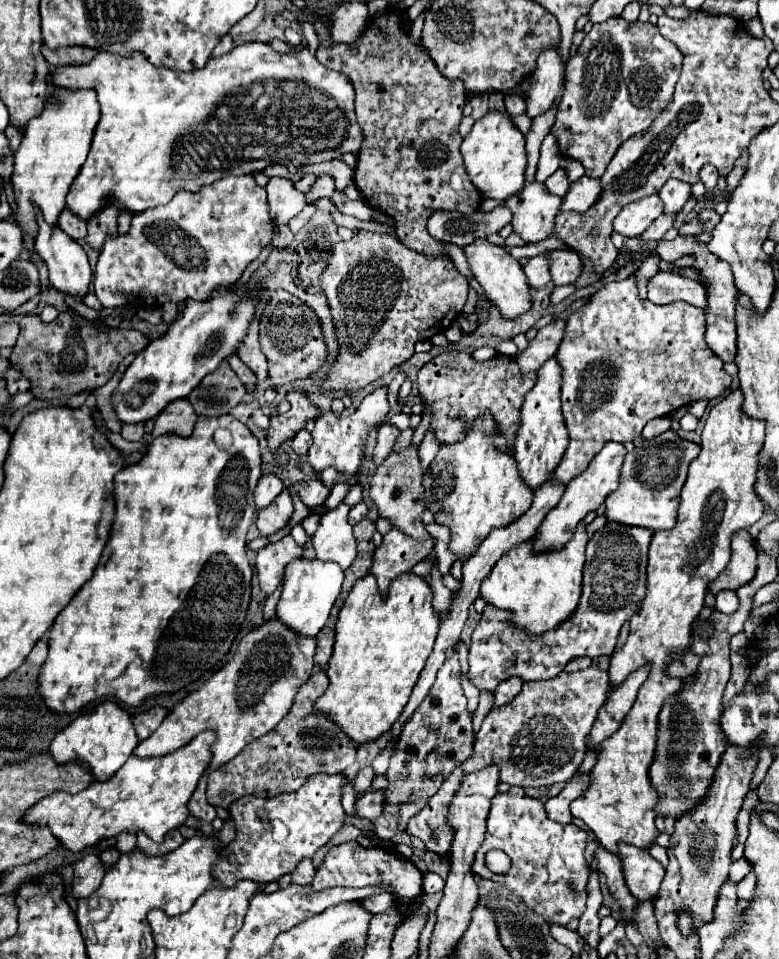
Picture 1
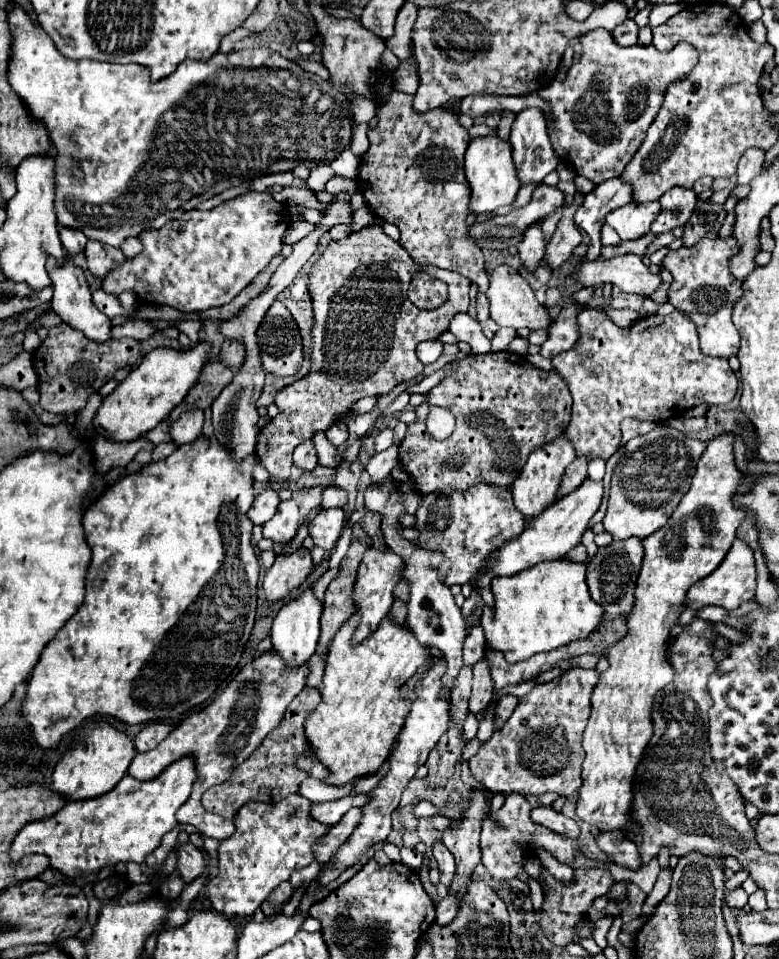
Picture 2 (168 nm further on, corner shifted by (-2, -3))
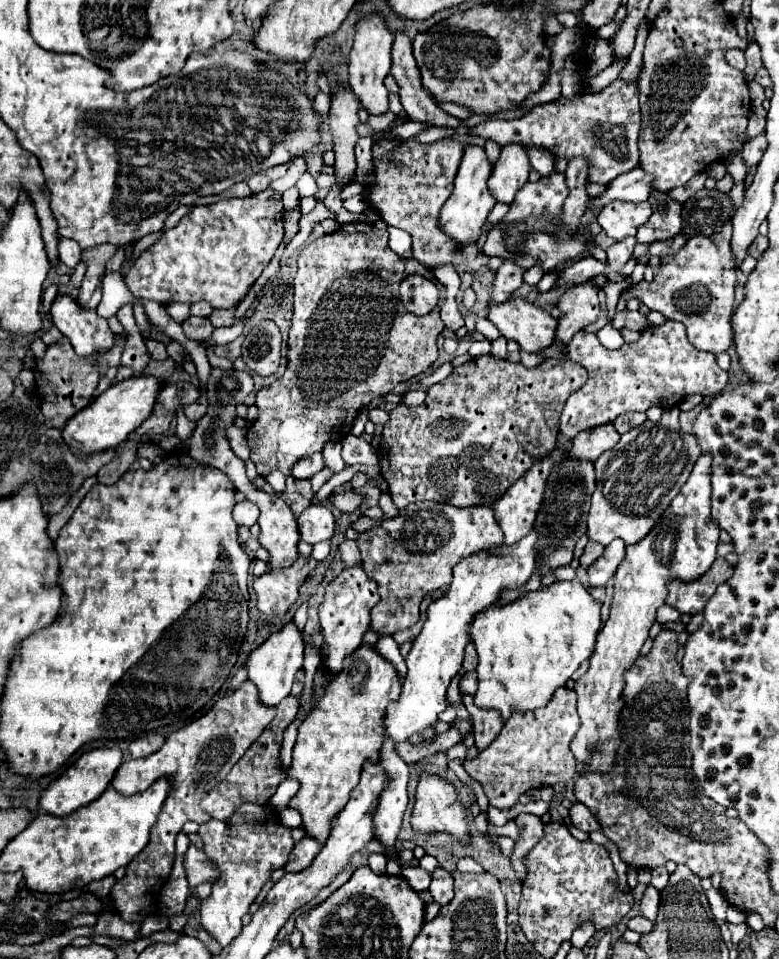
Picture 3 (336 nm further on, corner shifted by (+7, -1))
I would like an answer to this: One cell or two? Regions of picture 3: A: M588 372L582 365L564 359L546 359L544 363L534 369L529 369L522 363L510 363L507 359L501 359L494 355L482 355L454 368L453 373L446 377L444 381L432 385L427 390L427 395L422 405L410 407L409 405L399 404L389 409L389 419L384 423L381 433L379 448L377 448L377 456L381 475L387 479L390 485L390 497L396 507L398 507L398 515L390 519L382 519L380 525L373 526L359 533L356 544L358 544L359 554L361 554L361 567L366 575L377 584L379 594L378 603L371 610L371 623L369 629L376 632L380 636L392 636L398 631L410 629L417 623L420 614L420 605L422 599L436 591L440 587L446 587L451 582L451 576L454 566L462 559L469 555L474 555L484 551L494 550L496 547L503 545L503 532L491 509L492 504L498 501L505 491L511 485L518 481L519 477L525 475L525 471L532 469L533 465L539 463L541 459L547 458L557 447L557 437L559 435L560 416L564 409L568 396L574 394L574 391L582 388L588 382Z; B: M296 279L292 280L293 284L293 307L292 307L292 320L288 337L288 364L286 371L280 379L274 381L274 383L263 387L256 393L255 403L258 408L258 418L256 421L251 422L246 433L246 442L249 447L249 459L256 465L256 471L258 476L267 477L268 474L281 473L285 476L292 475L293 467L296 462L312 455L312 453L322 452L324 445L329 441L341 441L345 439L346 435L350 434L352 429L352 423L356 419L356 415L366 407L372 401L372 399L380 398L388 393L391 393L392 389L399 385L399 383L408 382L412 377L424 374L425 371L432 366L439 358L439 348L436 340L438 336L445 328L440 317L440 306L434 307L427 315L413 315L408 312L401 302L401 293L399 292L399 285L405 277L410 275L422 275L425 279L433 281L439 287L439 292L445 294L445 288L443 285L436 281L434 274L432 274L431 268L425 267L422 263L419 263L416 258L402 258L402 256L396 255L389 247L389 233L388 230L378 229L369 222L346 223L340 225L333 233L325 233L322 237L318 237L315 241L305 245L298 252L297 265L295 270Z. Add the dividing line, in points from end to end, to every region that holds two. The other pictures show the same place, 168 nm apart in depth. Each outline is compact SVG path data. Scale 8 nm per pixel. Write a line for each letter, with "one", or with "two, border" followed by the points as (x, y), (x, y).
A: two, border (490, 507), (460, 507), (438, 501), (421, 500), (409, 502), (400, 510)
B: one

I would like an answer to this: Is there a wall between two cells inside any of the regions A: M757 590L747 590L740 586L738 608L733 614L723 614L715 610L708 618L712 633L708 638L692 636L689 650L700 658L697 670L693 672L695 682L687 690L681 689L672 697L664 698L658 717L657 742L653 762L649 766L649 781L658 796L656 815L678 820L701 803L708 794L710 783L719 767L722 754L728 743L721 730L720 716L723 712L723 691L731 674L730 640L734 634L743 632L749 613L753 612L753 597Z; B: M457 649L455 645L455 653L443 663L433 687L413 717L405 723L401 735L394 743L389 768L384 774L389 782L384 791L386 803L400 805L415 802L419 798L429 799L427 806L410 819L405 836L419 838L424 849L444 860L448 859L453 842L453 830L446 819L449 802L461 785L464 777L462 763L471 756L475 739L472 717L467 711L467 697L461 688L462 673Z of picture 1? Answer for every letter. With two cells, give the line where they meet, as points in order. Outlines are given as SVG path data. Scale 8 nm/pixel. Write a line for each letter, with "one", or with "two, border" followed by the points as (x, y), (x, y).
A: one
B: two, border (461, 765), (442, 782), (429, 799)

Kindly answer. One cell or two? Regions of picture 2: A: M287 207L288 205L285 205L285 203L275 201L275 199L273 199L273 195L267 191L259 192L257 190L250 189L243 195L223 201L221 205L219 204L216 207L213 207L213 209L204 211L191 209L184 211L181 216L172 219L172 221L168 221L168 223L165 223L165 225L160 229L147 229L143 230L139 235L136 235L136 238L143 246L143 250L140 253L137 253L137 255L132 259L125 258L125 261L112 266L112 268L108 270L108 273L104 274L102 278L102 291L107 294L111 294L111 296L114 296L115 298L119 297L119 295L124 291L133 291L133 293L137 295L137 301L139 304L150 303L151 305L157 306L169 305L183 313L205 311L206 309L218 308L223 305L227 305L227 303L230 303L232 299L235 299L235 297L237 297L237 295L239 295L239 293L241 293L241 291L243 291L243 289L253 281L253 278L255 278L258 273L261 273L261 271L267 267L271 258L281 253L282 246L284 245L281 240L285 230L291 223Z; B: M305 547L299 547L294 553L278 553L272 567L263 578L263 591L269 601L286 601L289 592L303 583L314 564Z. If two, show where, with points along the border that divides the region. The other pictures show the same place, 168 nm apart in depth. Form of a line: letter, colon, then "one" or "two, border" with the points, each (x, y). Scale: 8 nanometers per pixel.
A: one
B: one

